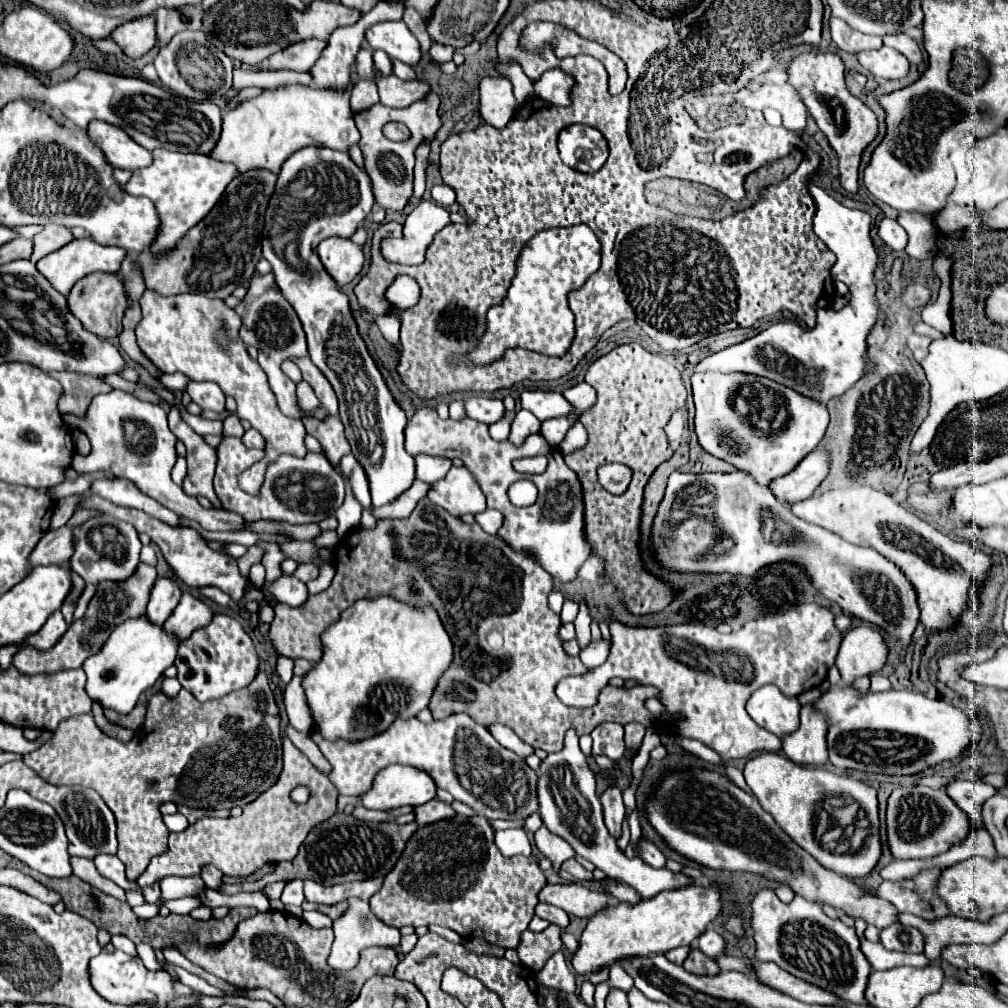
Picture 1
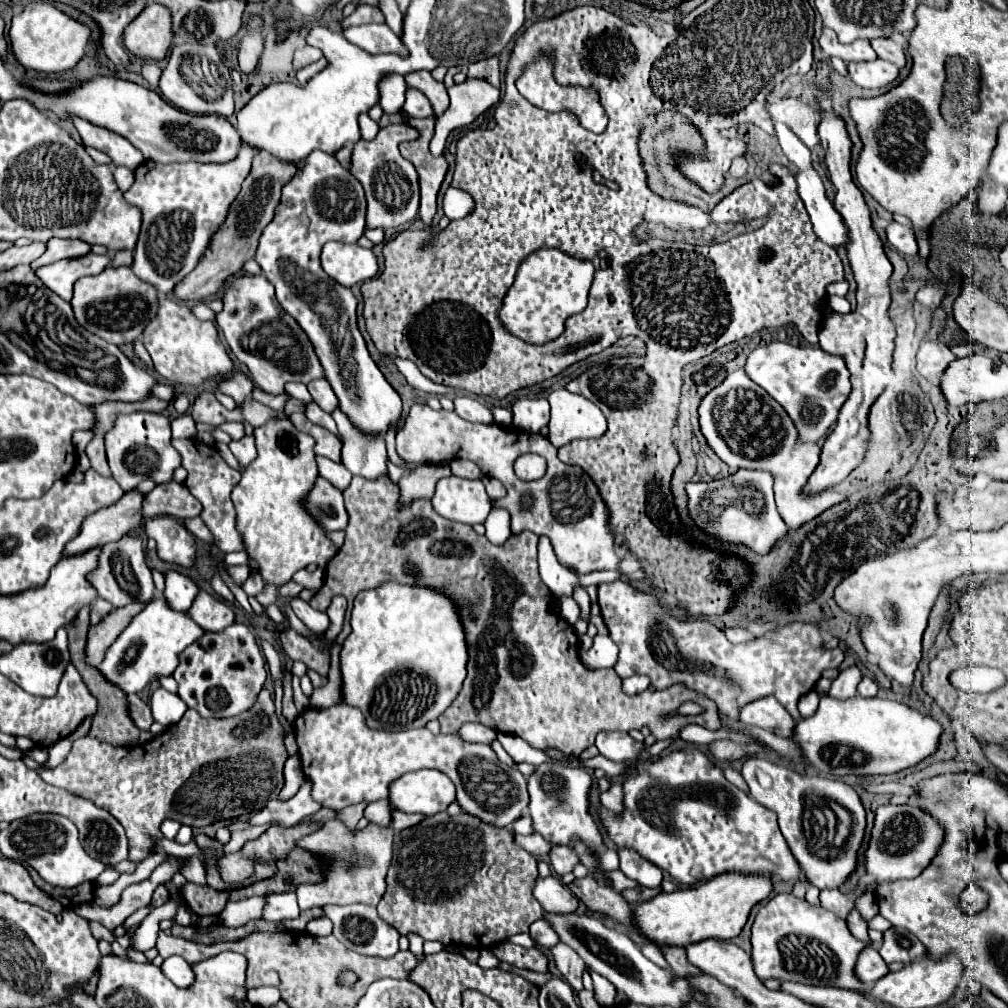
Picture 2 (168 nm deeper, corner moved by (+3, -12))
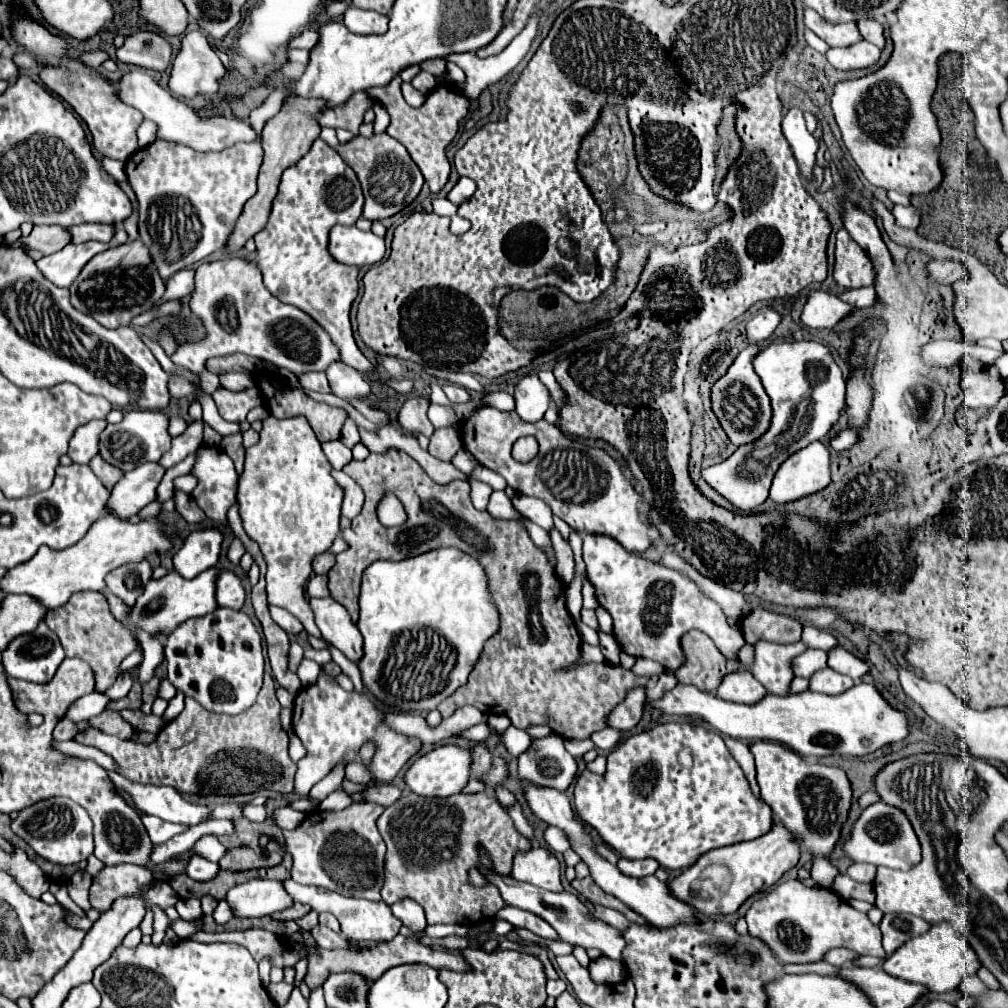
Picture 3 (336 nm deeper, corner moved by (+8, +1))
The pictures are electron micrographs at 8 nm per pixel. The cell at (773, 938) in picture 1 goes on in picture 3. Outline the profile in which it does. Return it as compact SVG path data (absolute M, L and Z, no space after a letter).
M796 879L780 883L778 887L770 889L762 899L754 901L746 913L746 921L748 921L748 933L754 937L760 937L764 943L768 943L770 949L774 951L774 955L778 959L782 959L784 963L820 961L824 957L824 953L834 947L846 947L846 949L858 951L861 955L881 957L883 961L887 958L886 952L882 949L882 943L880 943L882 941L880 929L878 929L878 925L874 925L868 919L866 913L860 913L854 907L846 905L846 901L830 889L806 887L804 883L800 883Z

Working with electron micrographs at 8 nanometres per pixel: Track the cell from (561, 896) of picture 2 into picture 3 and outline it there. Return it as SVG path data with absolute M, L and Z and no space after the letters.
M532 847L516 853L510 875L516 877L516 881L532 883L546 891L562 891L560 861L544 847Z

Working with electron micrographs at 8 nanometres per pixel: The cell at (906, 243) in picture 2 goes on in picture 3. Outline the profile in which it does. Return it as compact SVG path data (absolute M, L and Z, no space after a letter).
M894 205L892 209L892 215L896 217L896 223L900 227L910 227L910 229L916 229L920 225L920 211L914 207L914 205Z

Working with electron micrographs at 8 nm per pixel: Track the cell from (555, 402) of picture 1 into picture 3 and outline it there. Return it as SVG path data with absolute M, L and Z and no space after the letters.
M538 375L522 377L520 383L516 385L514 399L516 399L516 413L528 423L544 419L544 413L550 405L550 393L546 385L538 379Z

